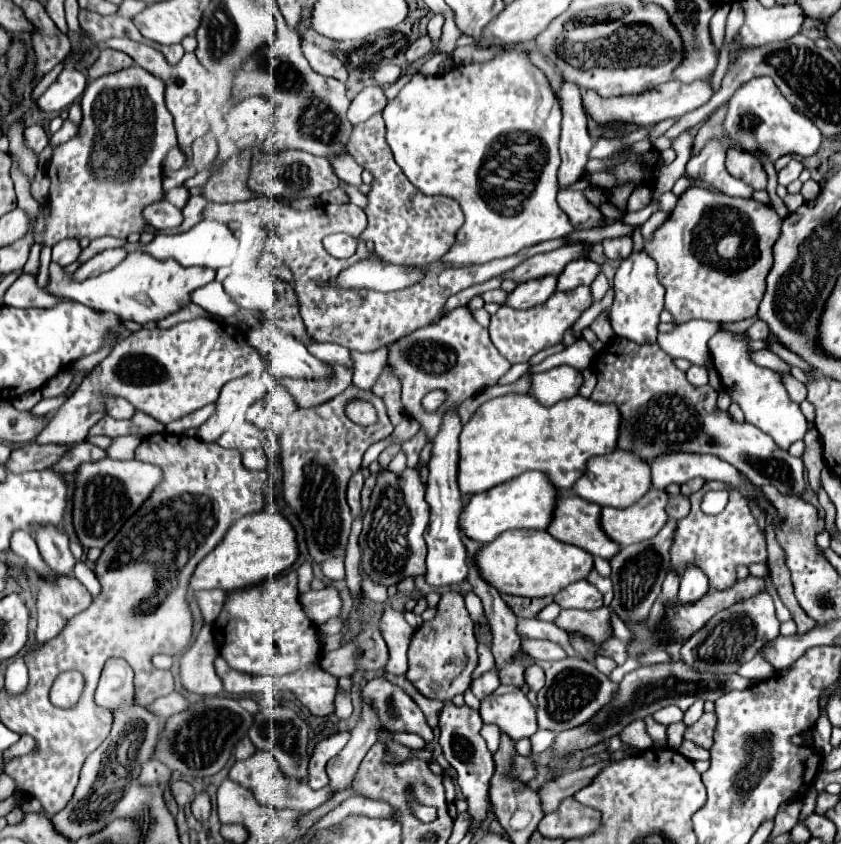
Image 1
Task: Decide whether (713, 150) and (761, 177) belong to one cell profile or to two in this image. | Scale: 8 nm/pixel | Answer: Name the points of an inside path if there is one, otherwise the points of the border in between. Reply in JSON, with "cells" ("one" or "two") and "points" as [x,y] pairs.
{"cells":"two","points":[[727,147],[725,166],[728,170],[728,173],[732,175],[732,177],[744,181],[746,184],[750,185],[750,187],[753,187],[755,189]]}

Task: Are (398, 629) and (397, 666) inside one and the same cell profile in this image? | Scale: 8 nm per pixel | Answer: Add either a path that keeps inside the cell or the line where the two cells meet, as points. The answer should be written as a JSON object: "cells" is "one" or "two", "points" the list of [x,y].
{"cells":"one","points":[[403,648]]}

